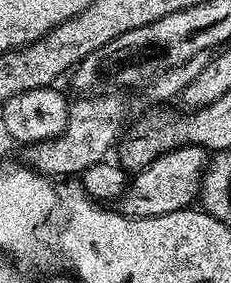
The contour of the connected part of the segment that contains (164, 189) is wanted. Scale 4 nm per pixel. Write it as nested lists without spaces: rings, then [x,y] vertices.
[[[183,145],[179,149],[170,149],[128,180],[127,189],[117,202],[118,212],[126,217],[156,217],[169,215],[169,211],[188,208],[194,202],[191,200],[200,196],[208,162],[208,150],[200,145]]]

